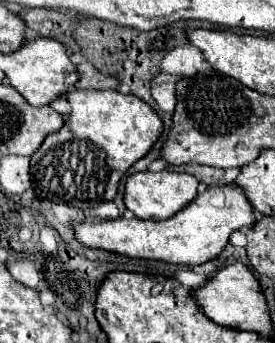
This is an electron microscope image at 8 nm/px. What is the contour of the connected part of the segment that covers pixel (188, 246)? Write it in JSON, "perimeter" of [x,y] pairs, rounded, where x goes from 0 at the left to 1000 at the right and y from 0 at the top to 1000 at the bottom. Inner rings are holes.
{"perimeter":[[[764,542],[749,548],[749,560],[720,566],[669,612],[611,641],[553,647],[444,630],[422,641],[371,641],[349,630],[313,630],[291,647],[262,653],[262,676],[276,700],[320,723],[422,735],[473,752],[713,776],[785,752],[829,711],[829,688],[851,671],[916,659],[916,647],[931,647],[931,630],[865,542]]]}

